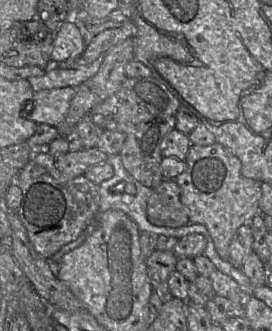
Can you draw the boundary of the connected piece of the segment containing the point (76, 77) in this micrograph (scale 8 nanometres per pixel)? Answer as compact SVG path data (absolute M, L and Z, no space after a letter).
M103 56L89 65L81 66L77 69L64 69L52 64L42 77L29 77L29 81L34 92L43 89L73 87L77 88L83 82L95 76L102 64Z

